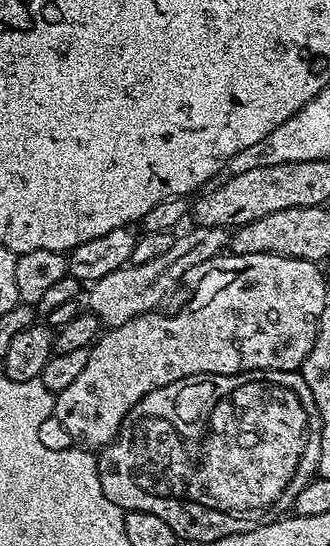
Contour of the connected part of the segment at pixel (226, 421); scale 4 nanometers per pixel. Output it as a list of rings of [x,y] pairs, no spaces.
[[[240,371],[234,375],[192,375],[183,377],[171,385],[163,385],[143,396],[127,413],[113,441],[100,448],[97,455],[97,482],[104,486],[105,496],[115,501],[115,505],[119,505],[124,512],[127,512],[130,507],[135,507],[138,511],[147,513],[151,505],[147,505],[149,501],[145,501],[145,497],[153,497],[155,507],[157,507],[157,499],[166,499],[170,502],[185,499],[236,516],[248,529],[262,527],[265,523],[274,522],[282,514],[281,506],[284,503],[286,506],[291,499],[291,488],[287,486],[287,477],[291,469],[295,469],[293,463],[301,447],[301,439],[303,439],[301,429],[305,423],[305,415],[301,411],[299,401],[306,401],[307,405],[311,405],[313,394],[311,389],[307,389],[307,381],[303,381],[303,377],[297,371]]]

